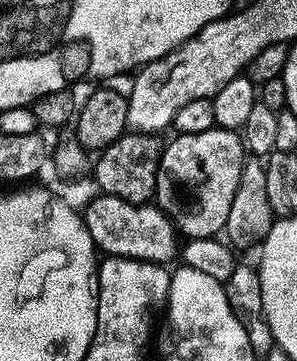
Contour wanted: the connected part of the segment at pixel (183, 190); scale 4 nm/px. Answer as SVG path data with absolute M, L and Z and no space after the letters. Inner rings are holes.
M215 126L212 130L204 130L204 134L175 135L174 141L163 147L158 163L153 203L169 223L171 220L183 232L183 237L192 240L209 240L225 229L228 210L232 206L232 198L236 195L236 186L240 186L242 161L248 156L241 135L237 131L229 132L222 127Z

